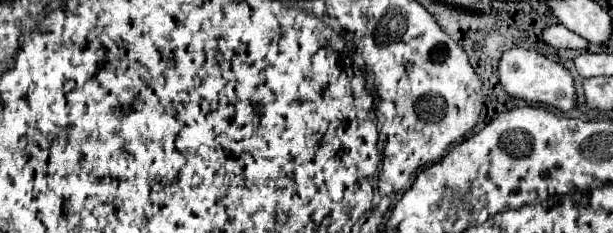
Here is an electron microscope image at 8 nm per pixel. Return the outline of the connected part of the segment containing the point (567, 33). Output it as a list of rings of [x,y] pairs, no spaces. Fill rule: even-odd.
[[[555,24],[543,30],[543,40],[553,46],[553,48],[573,48],[573,50],[587,50],[589,42],[585,38],[581,38],[579,34],[571,32],[569,28],[565,28],[563,24]]]

